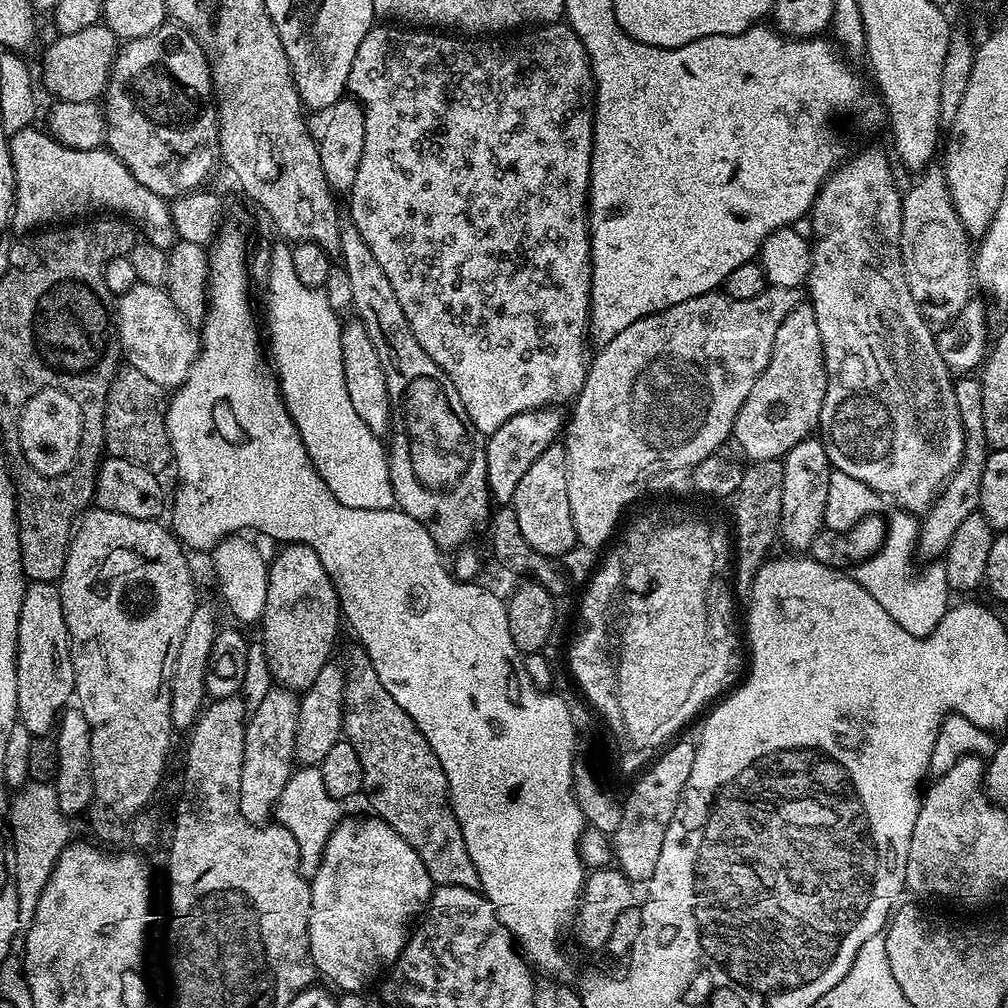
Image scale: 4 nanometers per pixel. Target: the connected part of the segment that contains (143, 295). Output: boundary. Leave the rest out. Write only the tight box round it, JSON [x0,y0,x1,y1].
[114,282,200,390]

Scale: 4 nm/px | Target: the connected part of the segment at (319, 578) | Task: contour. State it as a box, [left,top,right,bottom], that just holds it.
[258,544,342,690]

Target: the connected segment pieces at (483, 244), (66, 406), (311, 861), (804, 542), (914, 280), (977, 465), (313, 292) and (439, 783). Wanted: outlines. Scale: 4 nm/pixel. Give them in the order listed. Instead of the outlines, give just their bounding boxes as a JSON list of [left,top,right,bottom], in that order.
[[347,22,596,434],[18,388,84,476],[274,765,342,878],[779,438,832,550],[902,164,974,324],[918,374,990,558],[266,242,396,508],[342,648,479,889]]

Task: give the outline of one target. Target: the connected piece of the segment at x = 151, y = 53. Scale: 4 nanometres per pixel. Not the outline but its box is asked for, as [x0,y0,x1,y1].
[102,22,221,198]

